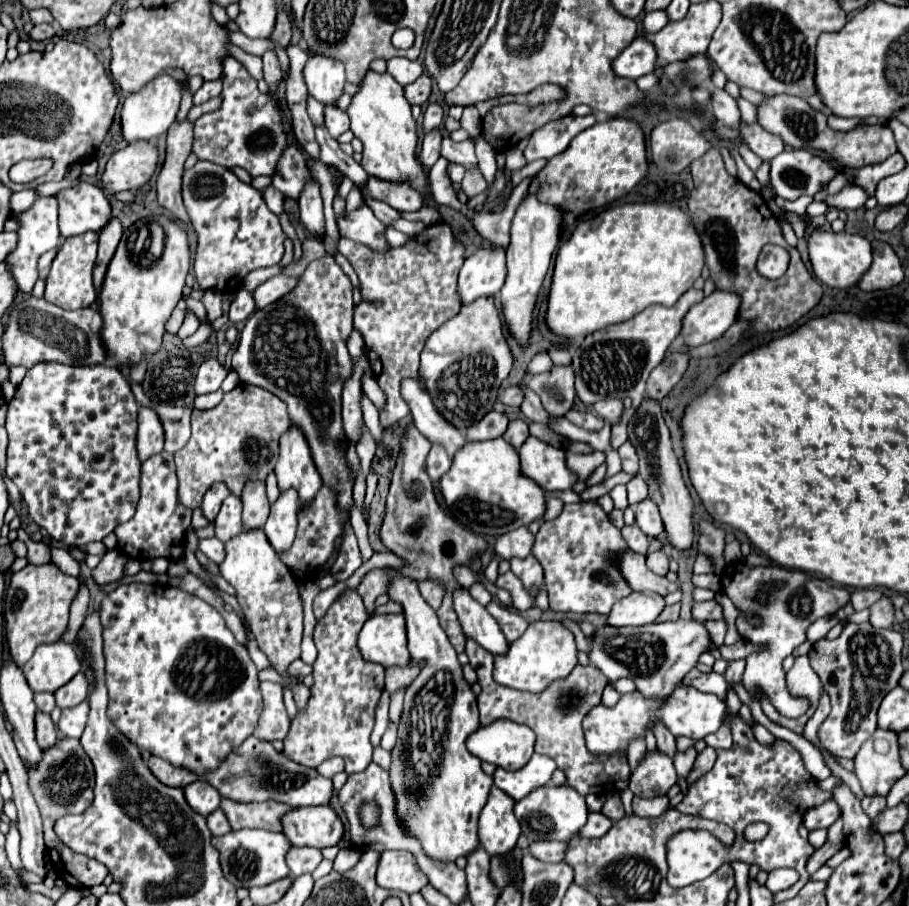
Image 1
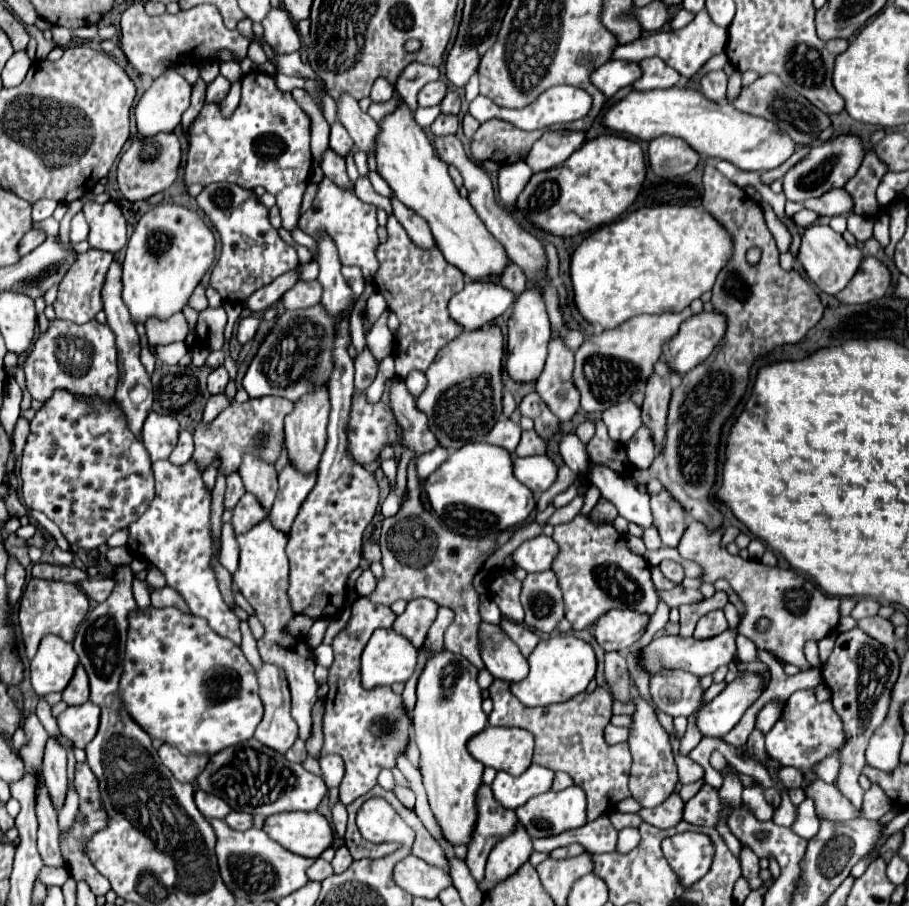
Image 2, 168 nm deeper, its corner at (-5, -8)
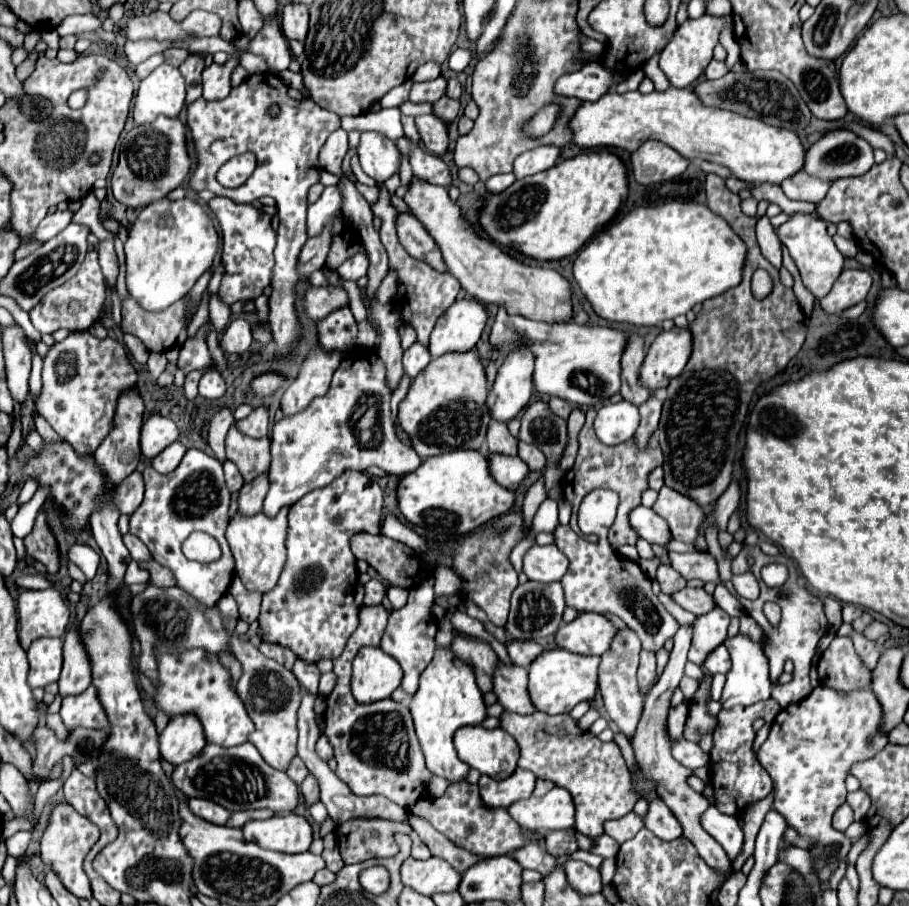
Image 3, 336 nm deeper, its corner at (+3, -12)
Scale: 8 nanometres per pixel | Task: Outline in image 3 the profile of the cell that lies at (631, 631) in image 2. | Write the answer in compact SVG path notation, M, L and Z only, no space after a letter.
M580 613L572 623L556 631L556 643L572 653L602 655L610 649L618 627L604 615Z

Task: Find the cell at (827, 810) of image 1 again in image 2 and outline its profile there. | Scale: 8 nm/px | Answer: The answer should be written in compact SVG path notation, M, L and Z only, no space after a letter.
M814 781L804 789L804 793L814 799L818 817L830 821L852 821L860 817L860 811L854 809L854 805L842 793L838 793L834 785L828 785L824 781Z

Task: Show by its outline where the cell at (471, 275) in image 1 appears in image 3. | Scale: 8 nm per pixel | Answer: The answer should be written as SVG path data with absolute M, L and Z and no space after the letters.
M460 299L454 301L442 317L438 317L428 351L438 357L448 351L470 351L478 343L488 321L488 311L482 303Z

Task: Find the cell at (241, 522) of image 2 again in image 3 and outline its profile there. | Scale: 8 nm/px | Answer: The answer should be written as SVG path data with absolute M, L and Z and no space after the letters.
M258 477L254 483L244 483L238 493L238 513L244 517L252 517L262 511L262 501L268 491L268 477Z

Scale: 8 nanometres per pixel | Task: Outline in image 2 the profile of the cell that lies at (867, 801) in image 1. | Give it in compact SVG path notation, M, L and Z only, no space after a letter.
M872 785L866 793L864 793L864 801L862 801L862 815L866 819L880 819L886 811L892 809L890 799L884 795L884 791L878 785Z

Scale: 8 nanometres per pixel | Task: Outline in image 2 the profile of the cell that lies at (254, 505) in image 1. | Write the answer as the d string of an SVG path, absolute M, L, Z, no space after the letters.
M246 455L242 459L242 465L238 469L244 487L248 493L256 495L258 501L262 503L262 507L266 511L270 511L276 491L278 491L278 483L276 483L276 469L272 463L264 463L260 461L260 457L254 455Z

